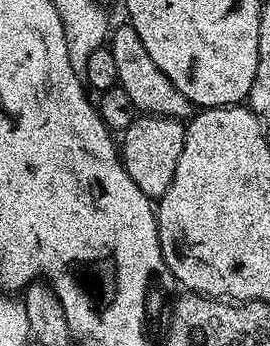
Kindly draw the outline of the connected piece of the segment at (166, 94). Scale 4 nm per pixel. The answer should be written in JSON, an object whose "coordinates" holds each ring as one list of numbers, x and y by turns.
{"coordinates":[[128,25,122,27,114,26,111,31,111,38,107,45,111,49,111,57,115,57,115,73,117,74,117,86,127,89,127,94,131,96,131,101,135,101,138,112,147,115,162,115,168,119,188,120,194,114,193,103,171,85,167,73,151,61,147,49,139,41,139,33]]}

